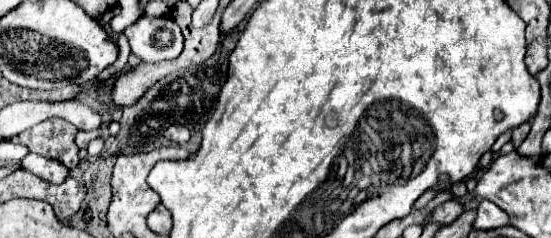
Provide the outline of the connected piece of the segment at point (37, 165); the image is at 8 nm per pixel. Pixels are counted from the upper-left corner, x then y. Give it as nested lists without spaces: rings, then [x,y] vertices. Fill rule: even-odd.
[[[27,154],[21,162],[21,166],[29,172],[33,172],[35,176],[39,176],[45,182],[51,184],[61,184],[67,178],[67,166],[63,166],[59,160],[53,158],[43,158],[39,154]]]

